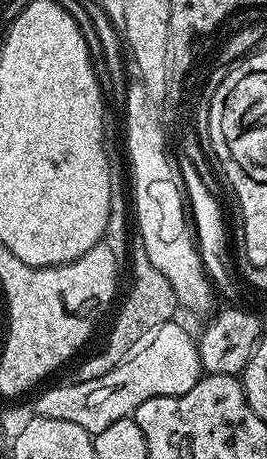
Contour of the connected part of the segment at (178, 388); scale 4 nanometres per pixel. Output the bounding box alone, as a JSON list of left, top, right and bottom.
[33,319,203,435]

